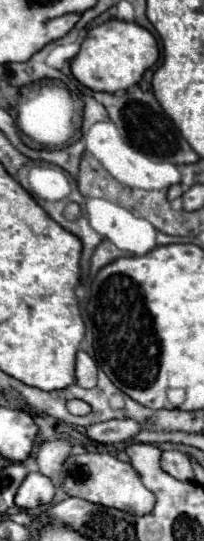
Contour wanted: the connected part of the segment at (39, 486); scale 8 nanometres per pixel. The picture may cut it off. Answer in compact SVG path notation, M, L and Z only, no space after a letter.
M30 472L16 492L16 508L32 510L40 504L50 504L54 498L54 484L40 472Z

